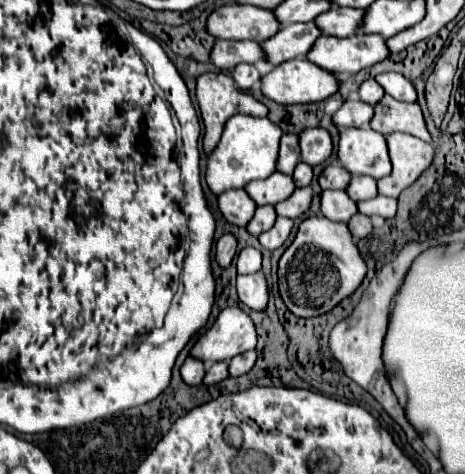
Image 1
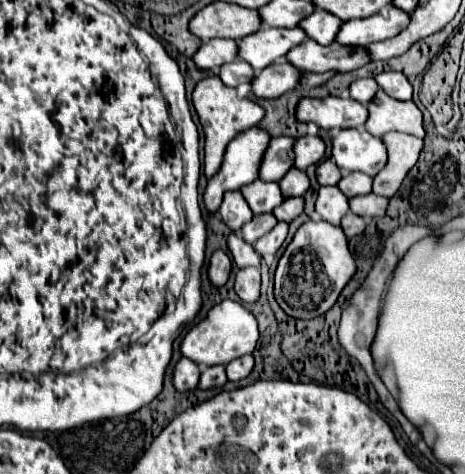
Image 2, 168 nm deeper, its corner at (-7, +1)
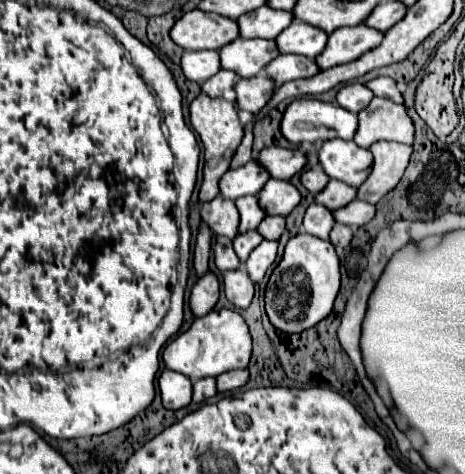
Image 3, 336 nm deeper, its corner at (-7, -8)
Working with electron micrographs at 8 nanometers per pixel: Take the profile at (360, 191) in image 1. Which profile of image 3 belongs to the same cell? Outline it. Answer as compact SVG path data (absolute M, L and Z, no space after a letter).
M330 180L328 186L316 194L316 202L324 204L330 210L342 208L346 204L350 204L352 200L356 200L356 192L358 188L352 188L340 180Z

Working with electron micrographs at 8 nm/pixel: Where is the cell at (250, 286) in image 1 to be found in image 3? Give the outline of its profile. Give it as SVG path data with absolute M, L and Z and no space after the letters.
M232 270L232 272L224 272L224 288L226 288L226 298L236 306L236 308L248 308L256 286L250 280L248 272L242 270Z

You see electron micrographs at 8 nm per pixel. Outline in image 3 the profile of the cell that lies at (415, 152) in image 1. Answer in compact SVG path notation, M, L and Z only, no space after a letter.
M376 142L370 150L374 154L374 166L368 180L358 188L358 200L378 204L400 182L412 158L412 146L400 142Z

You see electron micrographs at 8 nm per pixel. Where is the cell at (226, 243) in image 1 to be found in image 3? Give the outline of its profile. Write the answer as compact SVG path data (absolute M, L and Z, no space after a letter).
M206 272L192 288L190 294L190 308L194 312L194 316L204 316L208 314L220 296L220 282L216 278L214 272Z

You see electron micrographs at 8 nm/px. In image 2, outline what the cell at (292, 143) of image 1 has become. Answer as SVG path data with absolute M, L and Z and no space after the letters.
M276 137L270 139L268 149L264 151L264 159L260 163L258 179L262 181L280 181L284 177L284 171L292 169L292 139L290 137Z

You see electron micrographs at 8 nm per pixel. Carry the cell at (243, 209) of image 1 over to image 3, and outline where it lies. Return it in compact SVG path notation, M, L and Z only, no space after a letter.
M216 196L210 202L202 204L202 220L212 228L216 236L236 238L240 226L240 214L232 200Z

